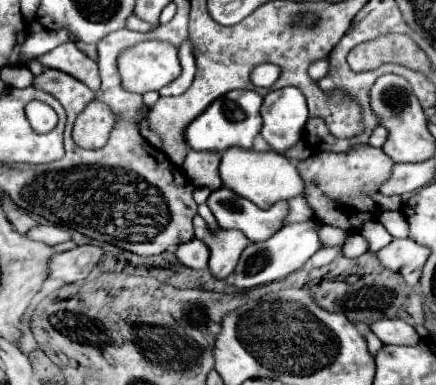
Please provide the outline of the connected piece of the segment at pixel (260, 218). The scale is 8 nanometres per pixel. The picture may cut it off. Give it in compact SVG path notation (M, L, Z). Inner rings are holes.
M228 187L212 191L206 205L222 229L238 229L254 243L270 239L270 235L284 225L284 219L290 213L288 203L274 203L270 209L260 209L248 199L234 195Z

